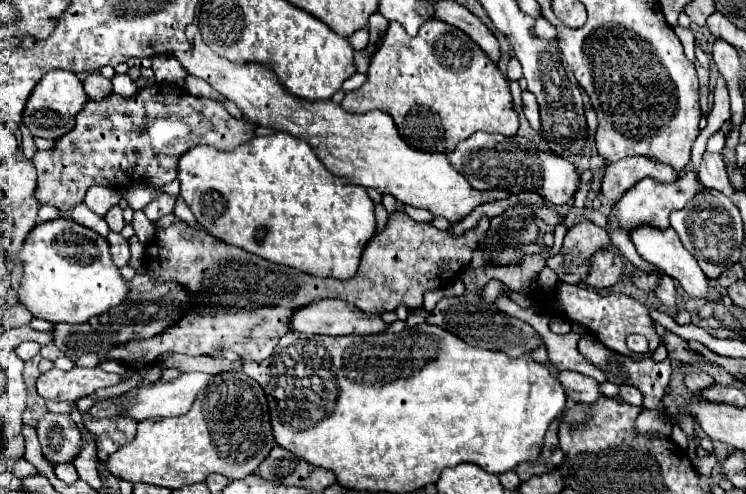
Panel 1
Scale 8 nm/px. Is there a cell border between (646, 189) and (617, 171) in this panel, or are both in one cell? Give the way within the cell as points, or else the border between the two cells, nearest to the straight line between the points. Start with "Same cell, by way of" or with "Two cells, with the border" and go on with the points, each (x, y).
Two cells, with the border (610, 210), (640, 180), (653, 178), (658, 182), (668, 183), (677, 180), (679, 175)

